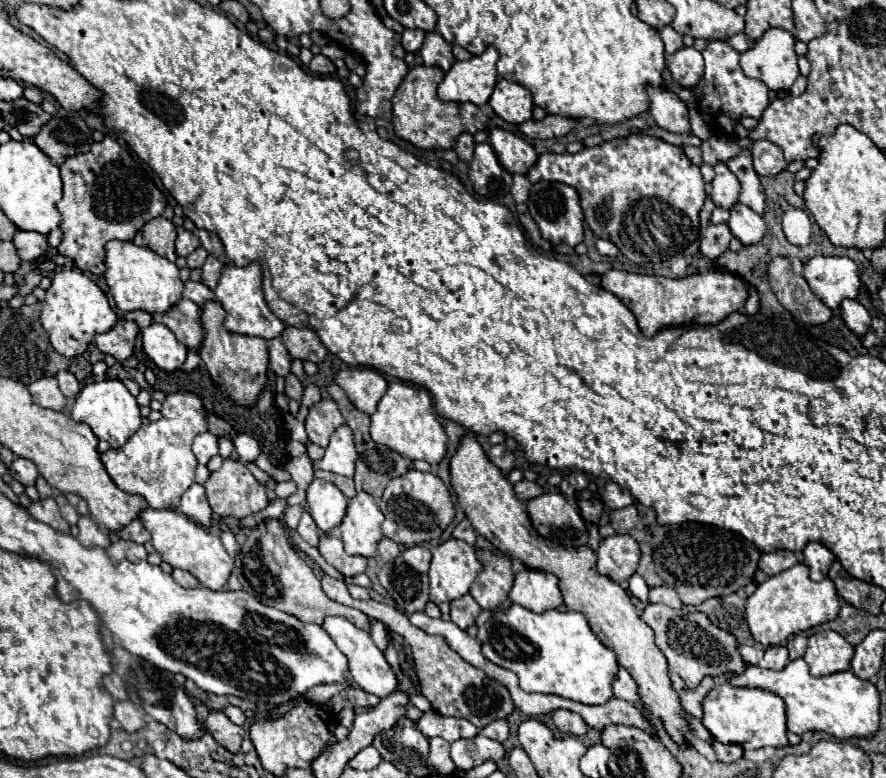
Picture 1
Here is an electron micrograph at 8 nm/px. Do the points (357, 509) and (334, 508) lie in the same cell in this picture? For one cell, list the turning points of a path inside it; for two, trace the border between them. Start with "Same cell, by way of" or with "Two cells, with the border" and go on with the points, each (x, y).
Two cells, with the border (336, 530), (337, 527), (342, 523), (342, 520), (344, 519), (345, 511), (347, 510), (348, 499)

